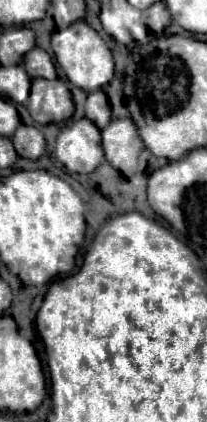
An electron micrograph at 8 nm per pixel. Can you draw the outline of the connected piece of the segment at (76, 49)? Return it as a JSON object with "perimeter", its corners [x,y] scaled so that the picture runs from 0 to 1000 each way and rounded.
{"perimeter":[[[362,50],[324,69],[266,73],[246,88],[246,111],[275,149],[295,154],[324,187],[362,206],[430,220],[488,211],[546,187],[546,159],[556,159],[546,130],[507,107],[507,97],[478,88],[478,78],[449,64],[430,64],[411,50]]]}

